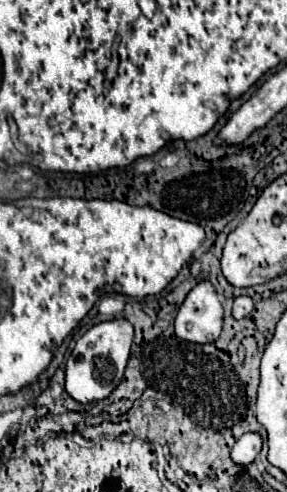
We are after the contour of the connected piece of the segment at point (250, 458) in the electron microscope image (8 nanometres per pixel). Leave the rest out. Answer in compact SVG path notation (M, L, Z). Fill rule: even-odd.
M245 433L231 449L231 459L237 467L251 465L261 453L261 437L257 433Z

